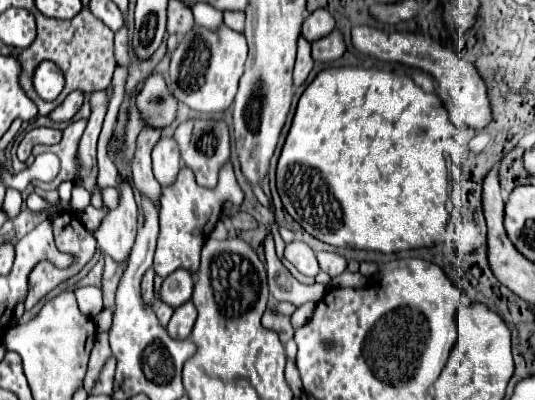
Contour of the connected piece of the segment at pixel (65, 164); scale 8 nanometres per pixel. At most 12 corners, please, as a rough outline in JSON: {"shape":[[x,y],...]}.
{"shape":[[86,120],[70,122],[56,146],[36,146],[34,156],[52,152],[60,158],[60,172],[42,190],[56,190],[76,174],[76,146]]}

